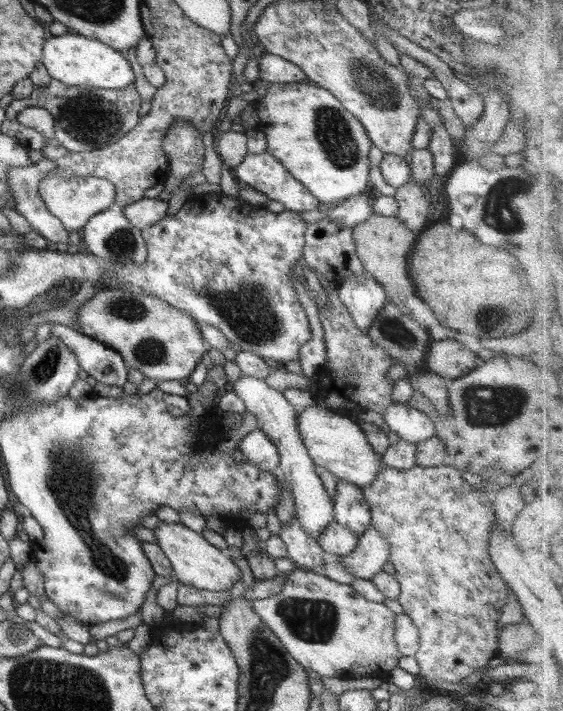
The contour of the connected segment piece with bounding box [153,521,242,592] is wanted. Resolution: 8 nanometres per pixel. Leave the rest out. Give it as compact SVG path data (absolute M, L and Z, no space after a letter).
M160 521L158 527L153 531L158 539L158 546L170 559L176 580L193 585L194 588L212 592L233 591L239 588L239 580L242 578L240 568L234 563L232 557L226 556L216 546L208 543L201 533L190 530L180 522L167 523L164 521Z

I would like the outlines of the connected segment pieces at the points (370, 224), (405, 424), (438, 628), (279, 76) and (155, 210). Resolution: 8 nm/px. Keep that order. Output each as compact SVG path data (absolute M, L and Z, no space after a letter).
M372 214L371 218L359 226L353 233L356 241L356 254L364 265L368 275L376 278L382 284L385 292L389 291L391 297L388 302L404 302L408 297L416 297L417 289L412 284L408 272L408 254L412 252L418 234L411 232L402 222L393 217L384 217Z
M390 403L384 411L383 419L392 432L412 444L435 436L434 420L407 403Z
M380 462L380 472L376 474L376 480L368 483L368 486L362 487L364 500L368 501L370 508L371 522L370 526L382 533L382 537L388 540L390 545L390 562L394 564L396 580L400 583L400 594L398 602L402 605L404 614L408 615L418 628L420 638L420 649L416 652L415 658L420 666L419 677L428 680L428 683L448 682L450 684L461 683L464 678L479 673L481 668L486 668L490 660L499 656L499 637L498 637L498 610L502 606L509 607L514 605L513 597L509 586L504 582L498 570L494 566L491 556L488 552L488 537L492 533L492 527L497 524L498 518L492 506L491 496L485 492L475 489L471 484L465 482L460 471L450 465L440 465L436 467L424 467L420 465L412 466L410 470L398 470L384 462Z
M268 52L258 56L258 67L259 78L271 83L298 82L306 84L309 82L309 78L300 67Z
M143 197L137 202L124 206L122 210L128 221L144 232L148 226L157 224L164 216L167 216L168 203L166 200Z

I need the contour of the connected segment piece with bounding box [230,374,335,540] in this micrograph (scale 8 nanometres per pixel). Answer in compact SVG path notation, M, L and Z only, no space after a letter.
M242 374L236 381L230 382L234 392L244 401L245 411L252 412L257 418L257 424L263 434L266 434L270 441L276 445L280 460L278 469L282 480L288 486L292 498L294 498L295 517L298 518L300 526L308 532L314 540L322 534L322 530L334 522L334 511L330 493L324 488L319 475L319 468L312 462L312 457L308 455L308 449L302 441L301 433L296 424L296 414L298 409L284 397L282 391L276 390L266 383L252 376Z

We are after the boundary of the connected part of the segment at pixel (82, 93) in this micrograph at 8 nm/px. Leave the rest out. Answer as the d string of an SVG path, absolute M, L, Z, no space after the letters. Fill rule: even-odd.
M51 79L45 87L35 88L34 92L23 99L14 99L6 108L6 118L1 126L2 134L16 138L21 146L29 150L42 150L46 144L46 137L24 126L17 121L17 116L26 108L38 107L50 111L53 116L55 140L70 152L90 151L104 148L114 143L129 130L132 130L140 120L140 103L142 98L134 84L122 90L97 89L91 86L68 86Z

